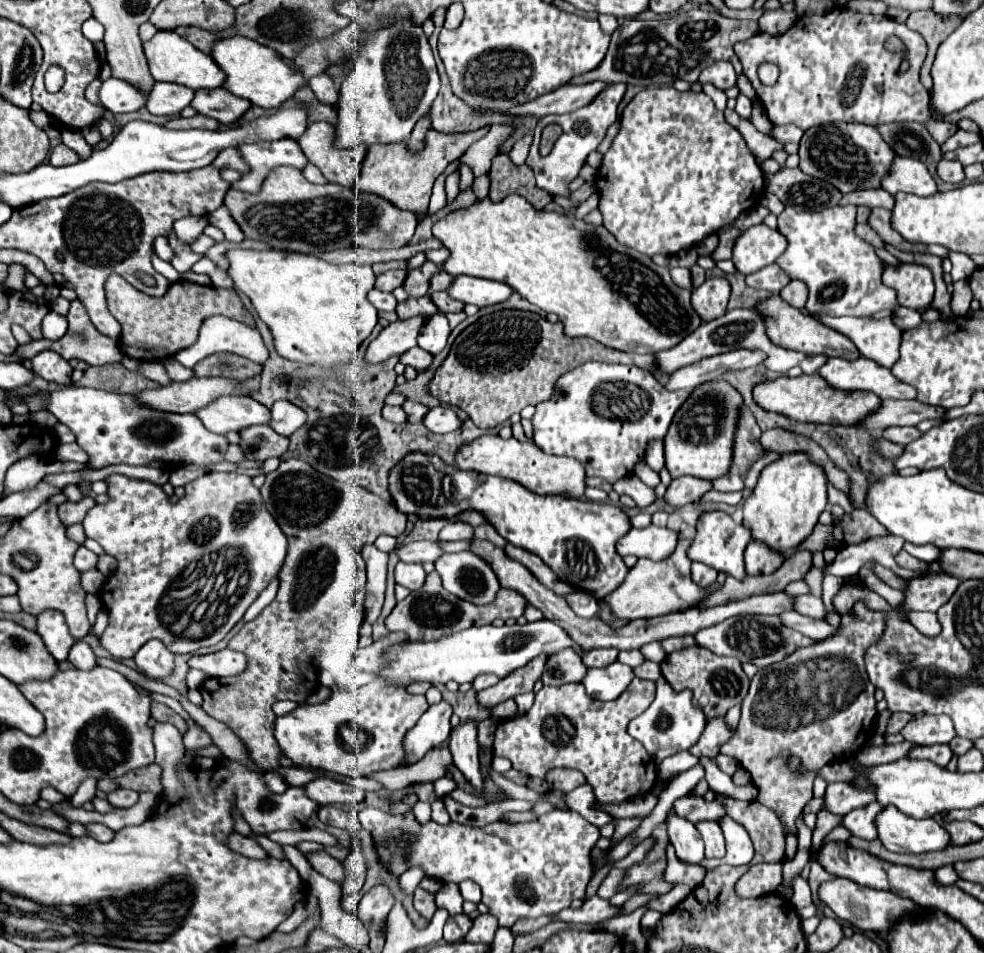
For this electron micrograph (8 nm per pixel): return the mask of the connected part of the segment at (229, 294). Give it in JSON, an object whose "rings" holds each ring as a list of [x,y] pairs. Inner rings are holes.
{"rings":[[[116,273],[106,279],[104,289],[108,309],[122,325],[122,335],[118,341],[120,351],[136,361],[162,361],[170,355],[176,355],[180,349],[194,345],[202,321],[212,315],[224,315],[246,325],[254,325],[252,315],[244,309],[234,289],[216,289],[208,285],[180,281],[174,283],[164,297],[158,299],[138,293]]]}

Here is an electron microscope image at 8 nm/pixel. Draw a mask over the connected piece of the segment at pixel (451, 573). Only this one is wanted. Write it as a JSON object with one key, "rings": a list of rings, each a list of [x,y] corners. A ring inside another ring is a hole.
{"rings":[[[470,551],[442,555],[436,561],[436,571],[446,591],[474,605],[490,605],[500,589],[500,581],[492,567]]]}

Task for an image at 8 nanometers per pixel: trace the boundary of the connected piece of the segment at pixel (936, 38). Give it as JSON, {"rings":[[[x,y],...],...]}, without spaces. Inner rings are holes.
{"rings":[[[914,11],[914,13],[910,13],[906,25],[910,29],[918,31],[926,39],[926,43],[928,43],[928,55],[926,55],[924,67],[920,71],[920,81],[930,91],[930,87],[932,87],[930,67],[932,67],[934,53],[936,53],[938,45],[960,25],[960,19],[958,17],[950,17],[950,19],[942,21],[934,11]]]}

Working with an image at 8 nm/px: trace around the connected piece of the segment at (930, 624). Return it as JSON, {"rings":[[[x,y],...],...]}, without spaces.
{"rings":[[[910,613],[910,623],[926,637],[936,637],[942,629],[936,613]]]}

